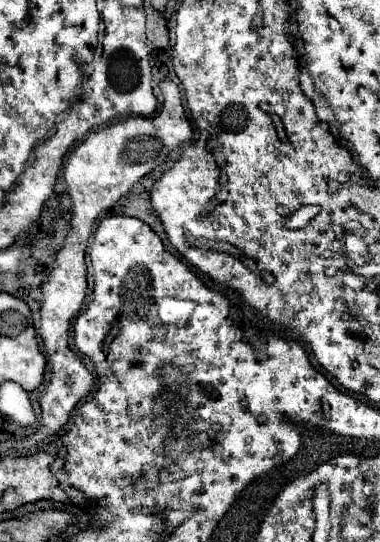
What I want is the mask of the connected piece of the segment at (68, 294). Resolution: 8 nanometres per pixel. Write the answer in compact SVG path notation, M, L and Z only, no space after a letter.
M164 80L160 84L162 94L164 94L164 104L158 116L154 118L140 118L140 116L132 116L126 120L120 120L112 126L106 126L102 130L92 132L86 142L82 142L64 162L64 180L68 186L68 196L72 200L72 222L70 222L70 232L64 240L64 246L56 252L56 264L48 276L48 280L42 284L42 308L40 308L40 336L44 342L44 352L50 360L52 366L52 378L50 384L46 386L46 392L40 398L40 432L44 436L50 436L54 432L58 432L70 418L70 412L76 408L76 404L88 396L90 386L92 386L92 374L86 370L86 366L82 364L82 360L68 348L68 328L70 328L70 320L80 312L88 284L86 284L86 242L92 234L92 224L94 220L104 212L110 210L124 194L130 192L130 188L148 172L152 172L154 168L158 168L160 164L164 164L168 160L168 156L172 154L174 148L178 148L182 142L188 142L192 138L192 128L190 122L186 120L184 108L182 108L182 94L178 90L178 86L172 80Z

